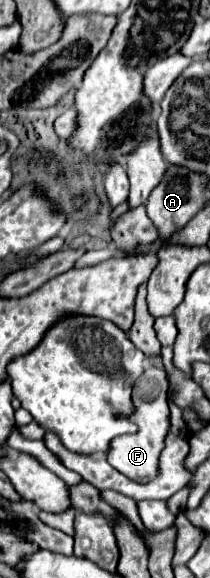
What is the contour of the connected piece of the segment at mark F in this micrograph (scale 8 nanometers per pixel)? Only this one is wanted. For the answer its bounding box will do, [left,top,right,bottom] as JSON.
[106,367,170,483]

